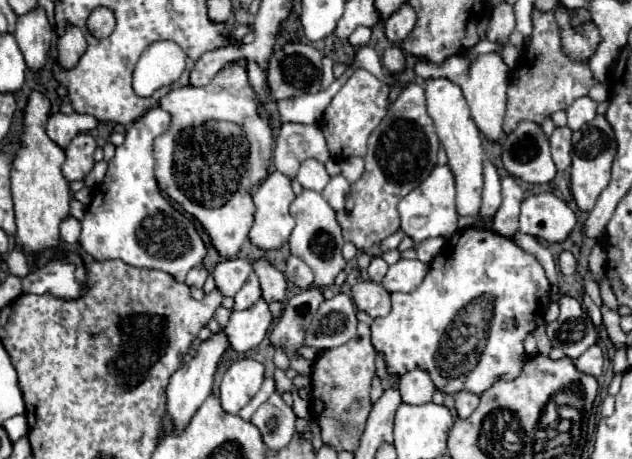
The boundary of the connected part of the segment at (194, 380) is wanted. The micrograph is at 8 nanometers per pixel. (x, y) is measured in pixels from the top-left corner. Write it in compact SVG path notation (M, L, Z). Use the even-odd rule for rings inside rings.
M220 330L218 334L212 334L212 338L200 342L198 346L198 352L196 356L186 362L184 366L180 366L172 378L170 378L170 384L168 384L168 402L166 402L166 416L164 416L164 422L170 422L174 430L182 430L188 420L192 418L192 414L202 406L202 402L210 396L212 392L212 386L214 386L214 374L216 374L216 366L222 358L222 354L230 348L230 342L228 342L228 336L224 334L224 330Z

